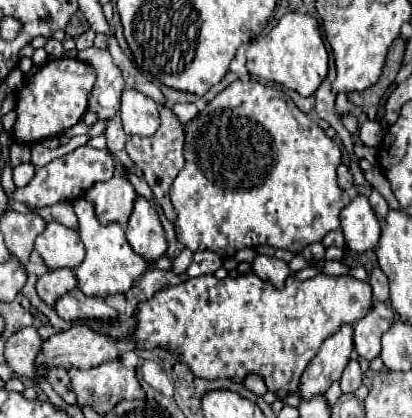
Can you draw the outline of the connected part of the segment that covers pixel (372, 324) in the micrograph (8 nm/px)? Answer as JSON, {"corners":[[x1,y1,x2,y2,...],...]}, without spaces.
{"corners":[[374,302,374,308,354,324,354,350,366,360,380,354,380,338,392,326,396,314,384,302]]}

